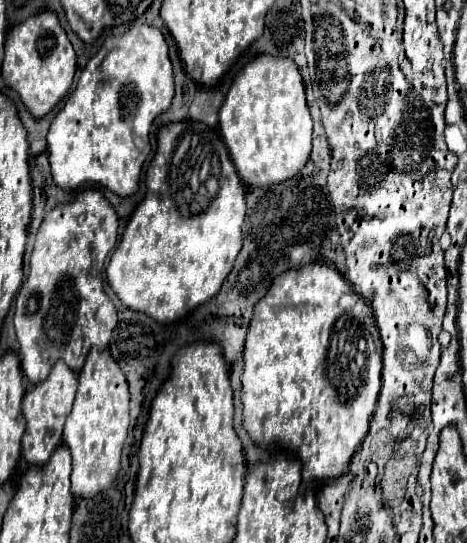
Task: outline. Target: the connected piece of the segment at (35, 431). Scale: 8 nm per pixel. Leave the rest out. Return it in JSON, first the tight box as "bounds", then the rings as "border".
{"bounds":[21,361,77,465],"border":[[[57,361],[51,367],[51,373],[47,375],[47,379],[37,383],[35,387],[31,387],[25,393],[23,415],[25,415],[27,425],[25,425],[25,433],[21,439],[21,451],[23,451],[23,457],[31,465],[45,465],[47,459],[51,457],[51,453],[61,445],[63,423],[71,411],[75,393],[77,393],[77,375],[75,375],[75,371],[71,371],[65,365],[65,361]]]}

